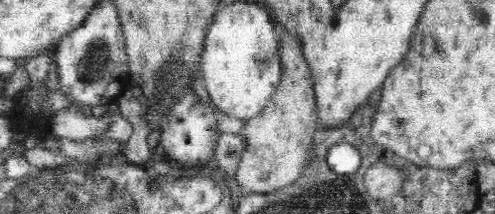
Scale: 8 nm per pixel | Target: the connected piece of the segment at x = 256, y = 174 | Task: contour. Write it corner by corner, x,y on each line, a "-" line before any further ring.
278,28
280,80
269,108
245,122
240,136
245,141
236,180
250,193
266,193
292,185
308,160
308,150
317,132
316,104
311,70
304,56
303,40
297,30

